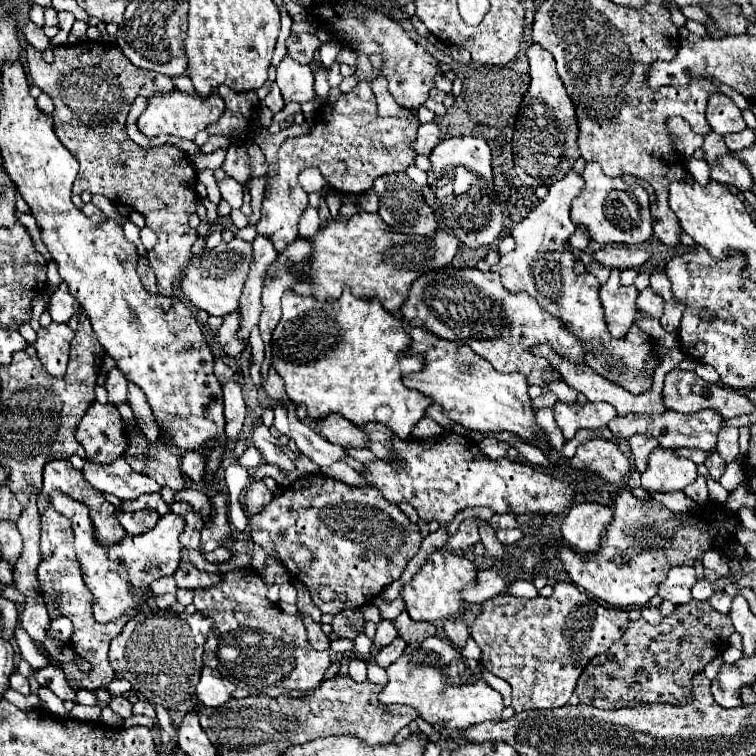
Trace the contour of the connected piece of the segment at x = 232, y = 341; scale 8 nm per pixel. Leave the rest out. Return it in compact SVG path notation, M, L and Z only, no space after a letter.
M231 312L229 316L225 316L225 322L221 324L221 328L219 328L219 332L217 332L219 346L221 346L223 352L229 354L229 356L237 356L237 354L241 354L241 350L245 348L245 346L237 340L237 336L235 336L237 328L239 328L239 312Z

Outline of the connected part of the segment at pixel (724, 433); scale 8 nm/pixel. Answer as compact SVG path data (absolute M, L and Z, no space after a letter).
M723 428L717 436L717 454L725 462L733 462L739 456L739 428Z

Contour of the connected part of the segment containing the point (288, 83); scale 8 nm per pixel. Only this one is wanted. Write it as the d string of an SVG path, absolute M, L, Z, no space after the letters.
M289 56L281 60L277 66L277 86L281 88L283 100L289 102L309 102L315 98L313 88L313 70L311 66L303 66Z

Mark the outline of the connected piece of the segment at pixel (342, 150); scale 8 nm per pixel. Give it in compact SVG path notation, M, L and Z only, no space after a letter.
M359 82L351 92L341 94L337 98L337 102L325 104L319 120L315 122L315 126L311 130L311 134L283 140L279 156L277 156L277 170L275 170L273 176L267 178L267 184L265 184L263 210L261 210L261 218L255 226L257 234L273 240L273 246L275 246L277 252L281 252L293 240L297 240L297 224L299 224L299 216L303 214L303 212L299 212L299 182L297 182L297 176L303 168L309 168L309 166L317 168L321 172L321 176L327 180L327 184L331 184L331 188L341 192L341 194L363 194L363 192L373 188L375 178L389 174L389 172L401 172L407 166L415 164L417 154L411 150L411 140L417 134L417 128L419 128L417 116L413 116L413 118L381 118L377 114L375 96L371 92L369 82Z

